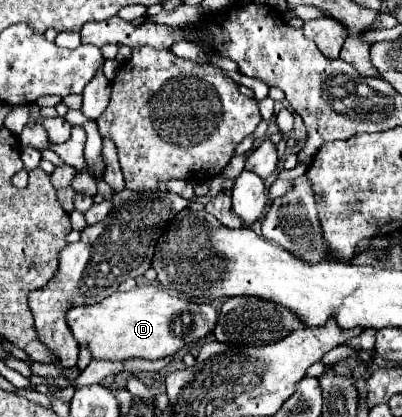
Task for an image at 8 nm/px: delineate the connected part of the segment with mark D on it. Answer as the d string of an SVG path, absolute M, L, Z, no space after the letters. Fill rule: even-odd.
M142 285L126 293L116 291L100 303L72 307L66 313L74 339L86 345L94 359L106 361L170 357L186 345L210 335L216 327L216 317L212 305L170 295L170 291L160 285Z

